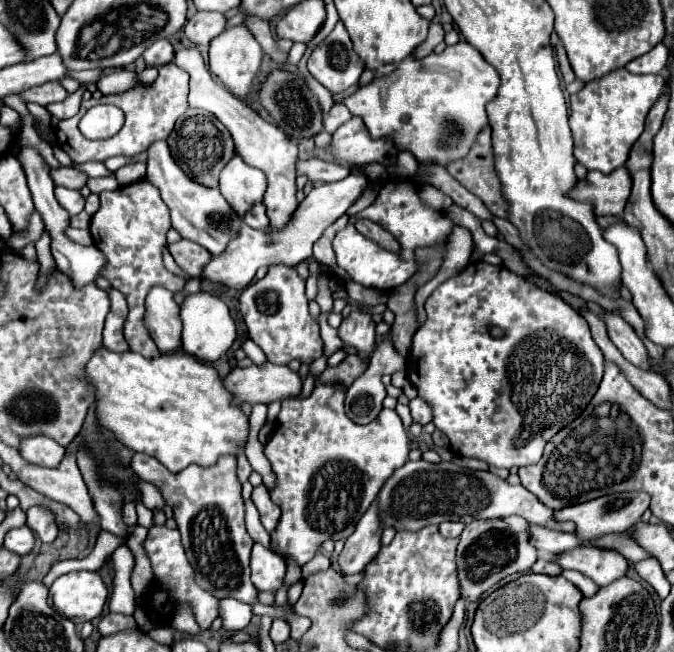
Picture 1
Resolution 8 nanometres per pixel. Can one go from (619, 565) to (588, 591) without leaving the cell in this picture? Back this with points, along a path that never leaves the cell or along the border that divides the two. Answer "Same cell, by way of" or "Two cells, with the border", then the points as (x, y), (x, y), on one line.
Two cells, with the border (564, 569), (582, 572), (600, 587)

